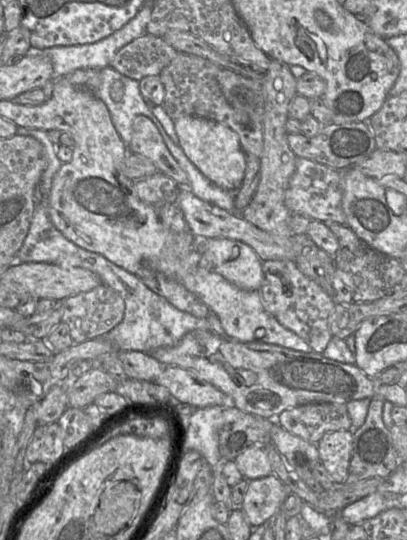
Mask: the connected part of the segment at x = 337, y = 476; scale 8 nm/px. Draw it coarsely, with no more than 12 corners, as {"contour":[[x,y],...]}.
{"contour":[[353,430],[326,432],[316,445],[334,484],[345,482]]}

